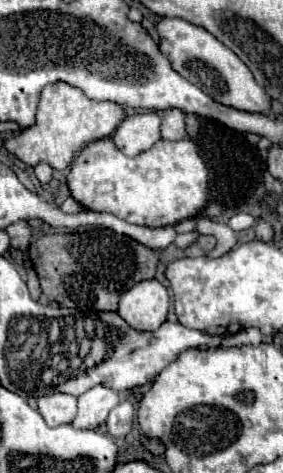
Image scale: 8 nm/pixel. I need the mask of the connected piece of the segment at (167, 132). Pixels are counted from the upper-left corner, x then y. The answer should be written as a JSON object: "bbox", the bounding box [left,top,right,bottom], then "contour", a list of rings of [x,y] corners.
{"bbox":[162,109,186,141],"contour":[[[166,109],[162,119],[162,137],[170,141],[178,141],[186,137],[186,123],[184,113],[180,109]]]}

